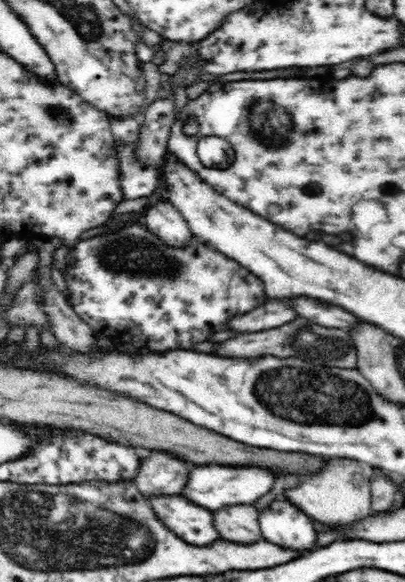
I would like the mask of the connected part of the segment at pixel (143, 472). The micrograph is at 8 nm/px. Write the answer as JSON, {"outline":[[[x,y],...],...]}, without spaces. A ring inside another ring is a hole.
{"outline":[[[151,453],[143,459],[139,473],[133,482],[141,495],[145,498],[151,495],[179,495],[189,469],[177,457],[165,453]]]}

